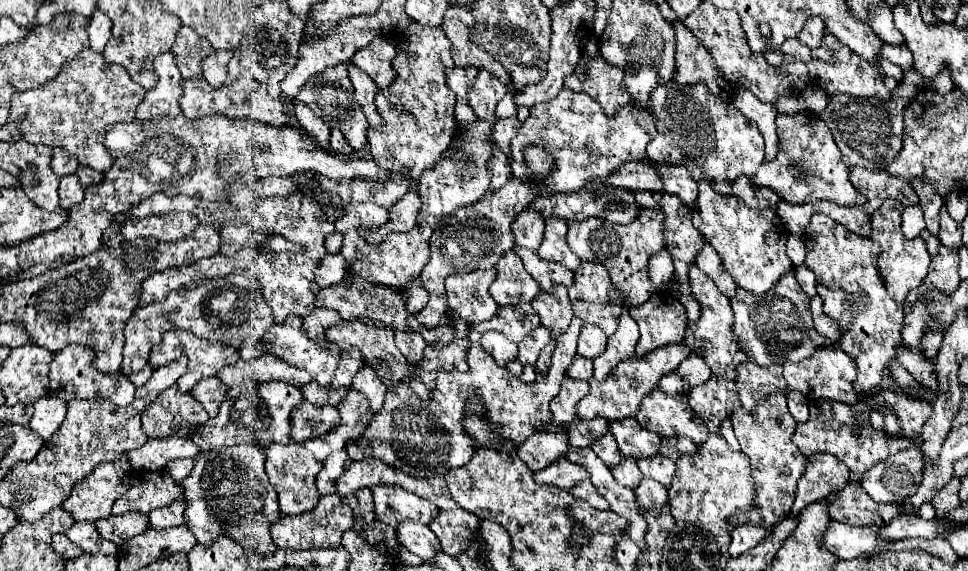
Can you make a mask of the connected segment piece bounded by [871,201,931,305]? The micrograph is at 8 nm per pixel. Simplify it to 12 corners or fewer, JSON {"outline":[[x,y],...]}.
{"outline":[[885,201],[871,239],[891,299],[925,279],[931,257],[921,237],[901,233],[901,205]]}

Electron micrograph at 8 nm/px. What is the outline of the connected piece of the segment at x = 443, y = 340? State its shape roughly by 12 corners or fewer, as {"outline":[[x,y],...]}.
{"outline":[[417,325],[413,331],[421,333],[429,345],[449,345],[453,329],[439,325],[425,329]]}

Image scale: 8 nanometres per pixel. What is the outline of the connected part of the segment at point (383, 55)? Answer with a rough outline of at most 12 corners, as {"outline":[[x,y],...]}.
{"outline":[[375,37],[351,61],[377,87],[393,83],[395,45]]}

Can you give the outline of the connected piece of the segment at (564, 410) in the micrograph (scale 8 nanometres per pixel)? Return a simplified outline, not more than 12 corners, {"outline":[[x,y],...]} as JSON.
{"outline":[[565,377],[551,401],[553,423],[575,421],[589,383]]}

